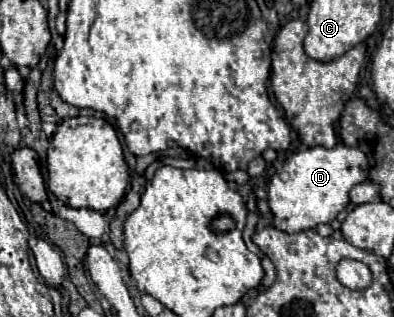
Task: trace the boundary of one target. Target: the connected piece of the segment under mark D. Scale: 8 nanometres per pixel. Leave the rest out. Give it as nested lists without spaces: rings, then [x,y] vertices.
[[[341,141],[333,149],[325,147],[311,147],[291,155],[283,169],[273,175],[269,183],[269,209],[275,217],[273,225],[285,233],[299,233],[303,229],[315,229],[319,223],[331,223],[349,203],[349,191],[353,185],[365,181],[367,177],[367,155],[359,147],[347,147]]]

